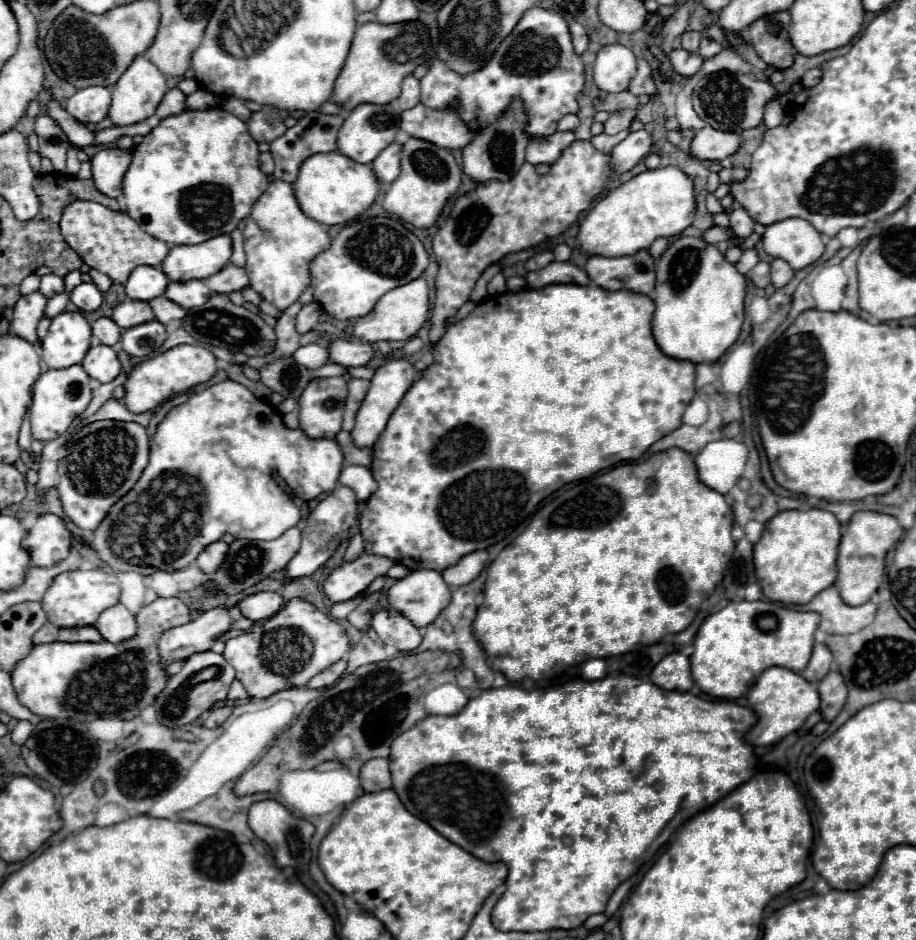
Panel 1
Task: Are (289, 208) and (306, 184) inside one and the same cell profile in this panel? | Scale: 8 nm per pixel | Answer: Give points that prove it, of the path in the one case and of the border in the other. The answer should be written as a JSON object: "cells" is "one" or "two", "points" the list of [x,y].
{"cells":"two","points":[[293,184],[293,191],[301,211],[307,217],[314,219],[317,223],[322,223],[328,228]]}

